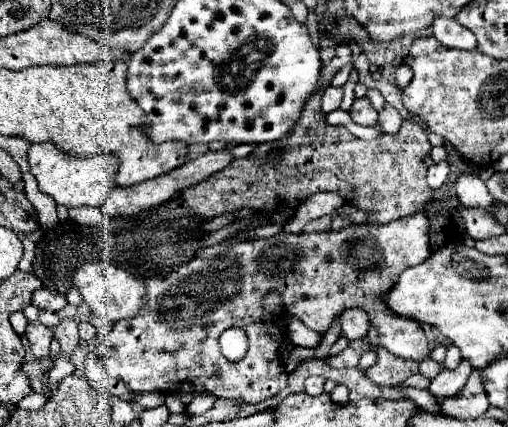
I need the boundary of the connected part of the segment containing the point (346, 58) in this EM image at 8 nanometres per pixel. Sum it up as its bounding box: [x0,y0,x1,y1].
[318,43,352,87]

